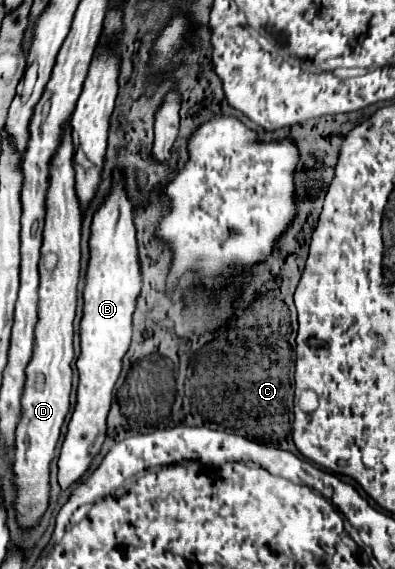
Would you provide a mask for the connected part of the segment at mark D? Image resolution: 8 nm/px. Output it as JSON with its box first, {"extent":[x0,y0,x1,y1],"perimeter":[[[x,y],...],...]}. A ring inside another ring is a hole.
{"extent":[16,121,82,529],"perimeter":[[[70,121],[64,125],[66,137],[62,145],[58,145],[58,153],[54,153],[54,161],[50,161],[50,185],[46,191],[46,223],[44,223],[44,239],[42,239],[42,255],[54,253],[58,257],[58,265],[54,271],[46,271],[40,265],[40,289],[38,289],[38,323],[34,329],[34,353],[26,367],[26,385],[22,393],[22,421],[18,421],[16,433],[16,489],[18,489],[18,521],[22,529],[28,529],[38,523],[42,513],[48,507],[48,473],[50,461],[54,457],[54,447],[60,437],[62,423],[68,415],[70,407],[70,391],[72,391],[72,321],[76,313],[76,285],[80,273],[80,221],[82,209],[78,205],[78,195],[74,193],[74,143],[70,133]],[[36,373],[44,375],[44,389],[36,391],[34,381]]]}

